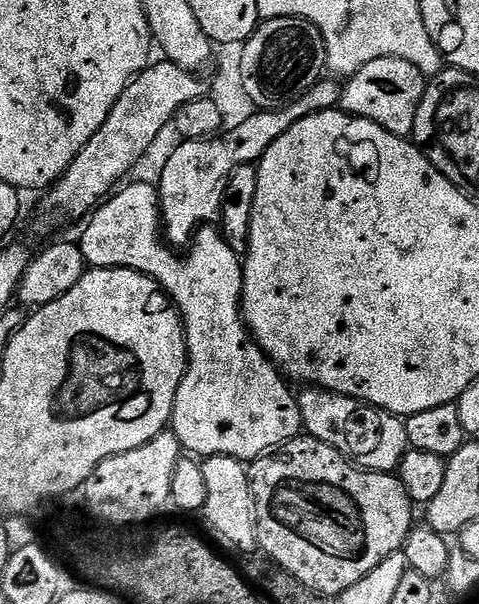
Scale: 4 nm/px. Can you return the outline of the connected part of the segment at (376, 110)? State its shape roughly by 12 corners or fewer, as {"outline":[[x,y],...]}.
{"outline":[[383,57],[348,76],[339,107],[409,137],[427,76]]}

